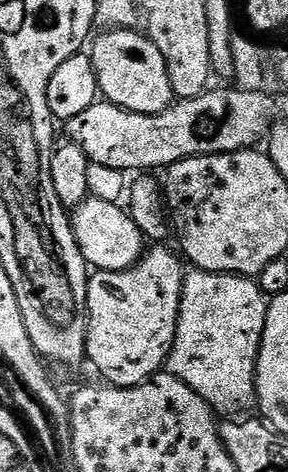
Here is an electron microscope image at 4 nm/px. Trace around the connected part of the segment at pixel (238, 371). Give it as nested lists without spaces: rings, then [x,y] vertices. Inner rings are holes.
[[[197,269],[186,271],[186,279],[182,283],[176,337],[168,360],[168,371],[180,381],[184,381],[184,385],[200,393],[200,397],[204,397],[204,401],[219,416],[242,417],[249,412],[246,411],[249,407],[255,406],[258,397],[256,365],[266,324],[267,306],[268,297],[253,278],[244,275],[221,275],[215,271]]]

